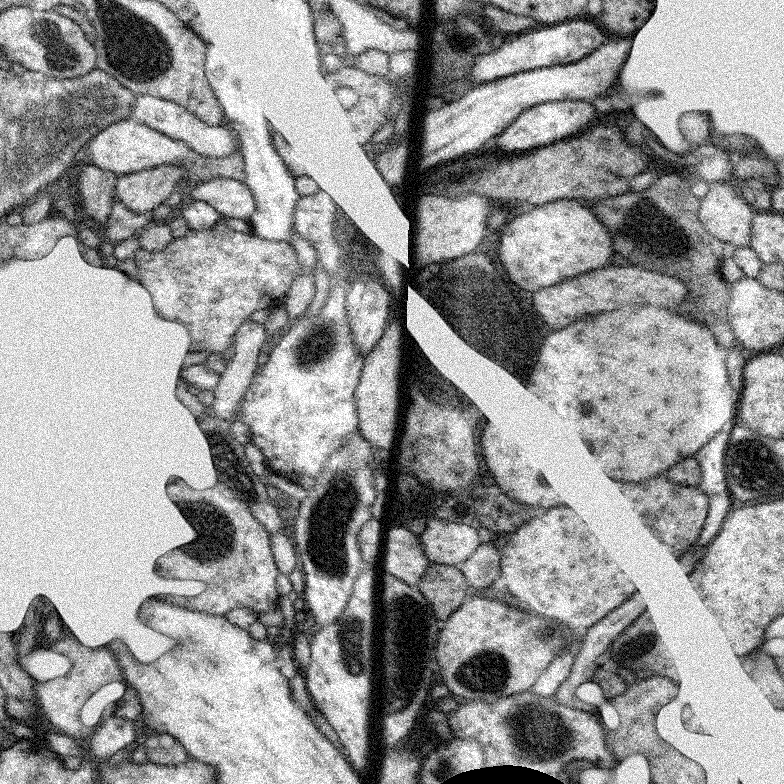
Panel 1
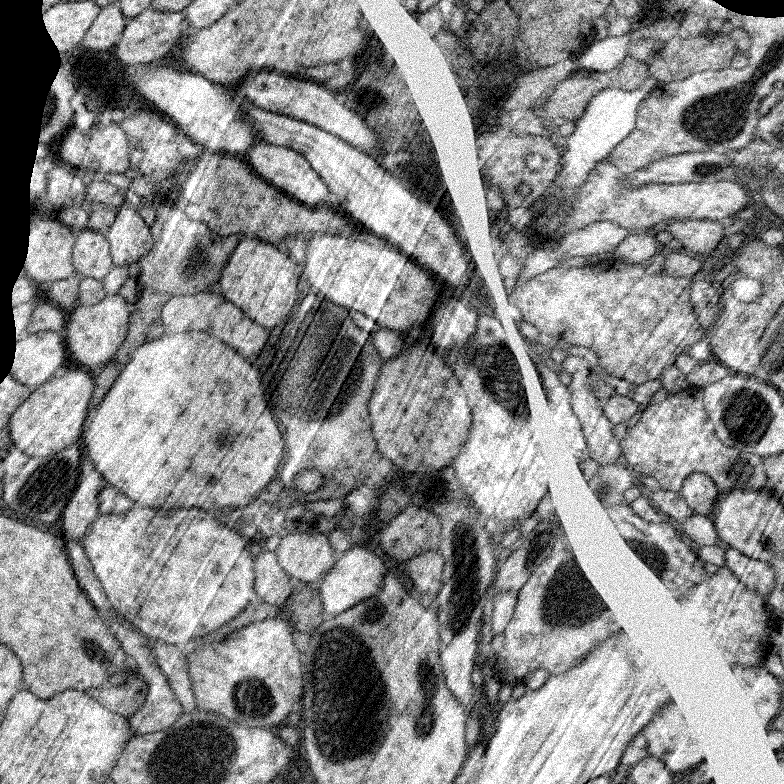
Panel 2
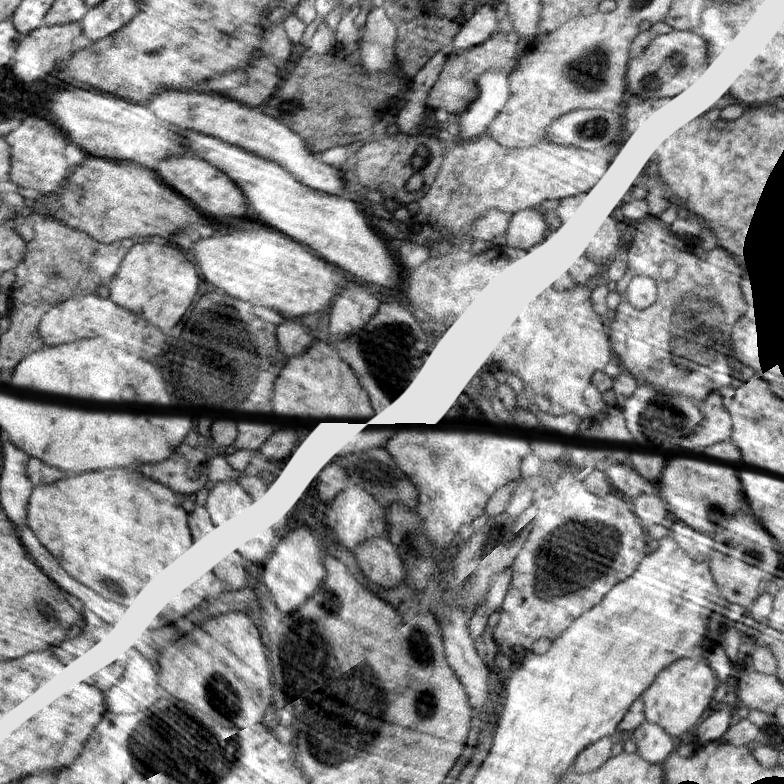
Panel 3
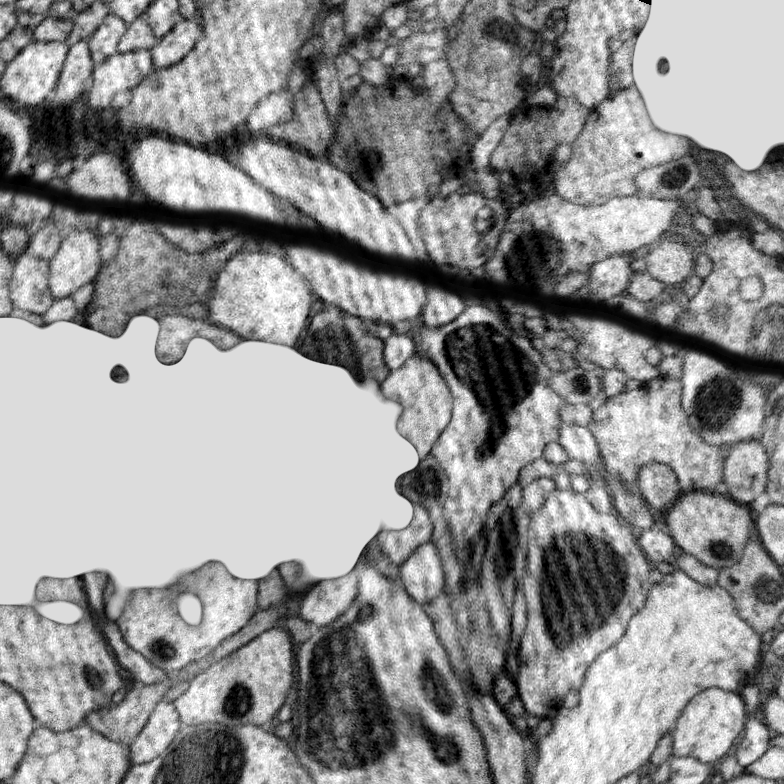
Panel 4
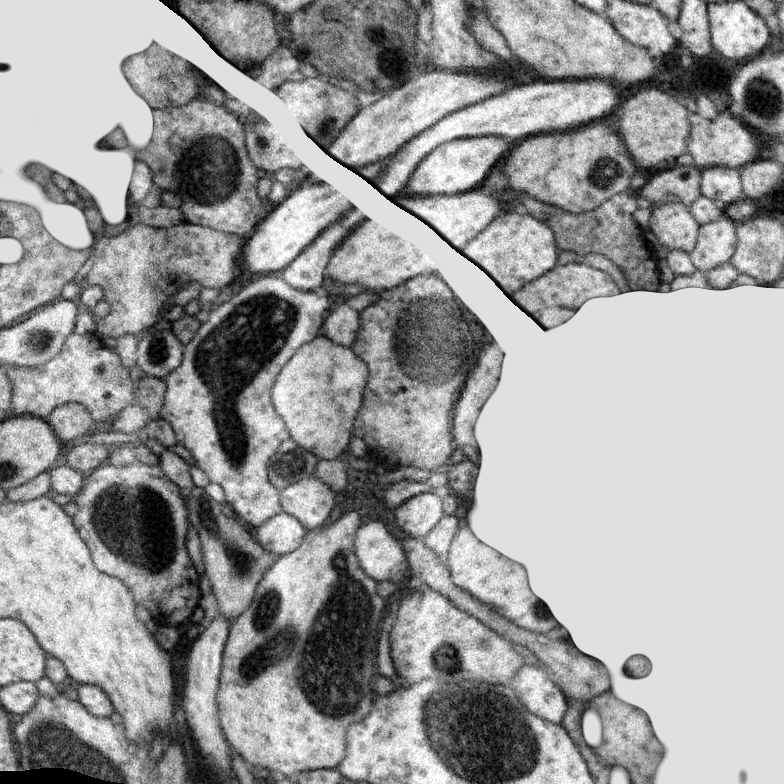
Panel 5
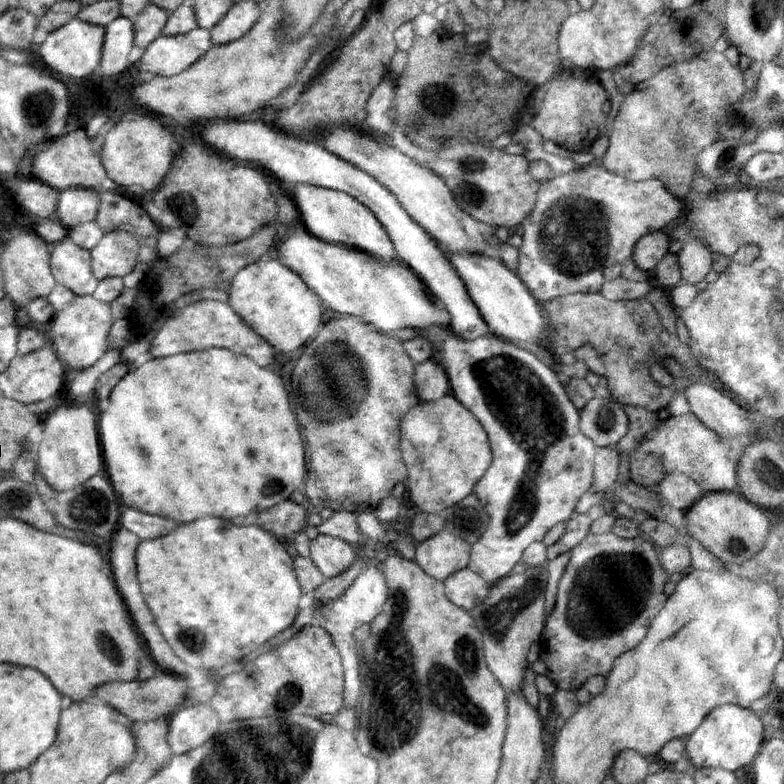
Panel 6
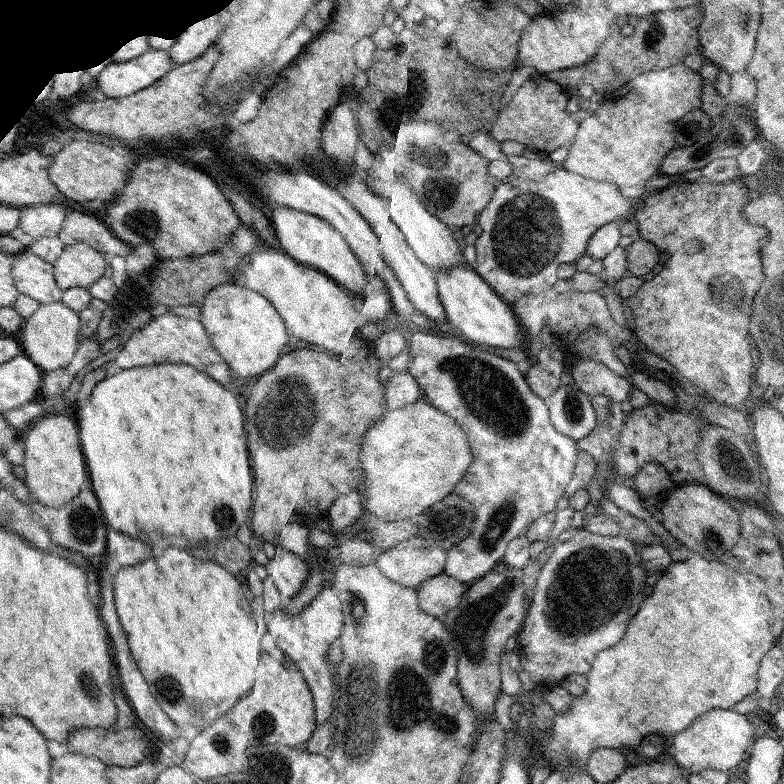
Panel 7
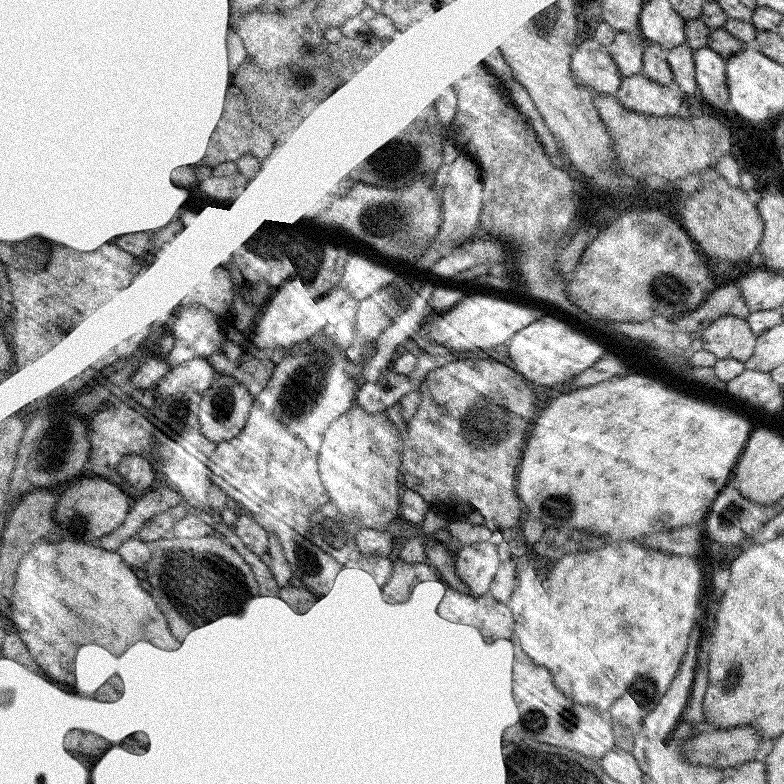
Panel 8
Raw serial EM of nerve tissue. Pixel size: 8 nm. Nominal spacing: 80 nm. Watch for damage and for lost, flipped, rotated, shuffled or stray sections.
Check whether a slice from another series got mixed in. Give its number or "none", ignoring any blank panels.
none

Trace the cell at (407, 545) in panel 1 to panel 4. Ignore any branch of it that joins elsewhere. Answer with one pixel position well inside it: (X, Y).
(330, 598)

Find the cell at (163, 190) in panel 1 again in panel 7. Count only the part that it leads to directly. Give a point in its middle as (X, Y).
(643, 257)

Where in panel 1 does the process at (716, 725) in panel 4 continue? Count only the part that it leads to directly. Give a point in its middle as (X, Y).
(77, 685)

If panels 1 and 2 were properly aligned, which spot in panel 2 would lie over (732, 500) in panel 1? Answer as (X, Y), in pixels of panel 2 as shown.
(54, 527)

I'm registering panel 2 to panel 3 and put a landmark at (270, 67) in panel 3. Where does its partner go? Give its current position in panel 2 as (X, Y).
(355, 54)

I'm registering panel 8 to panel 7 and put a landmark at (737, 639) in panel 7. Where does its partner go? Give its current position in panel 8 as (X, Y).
(52, 621)

